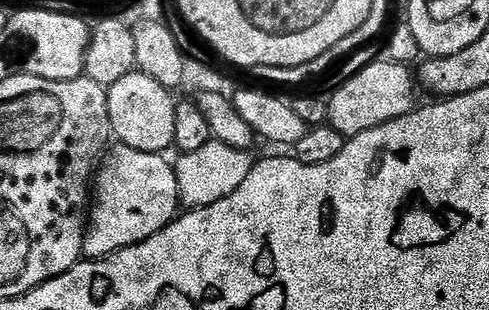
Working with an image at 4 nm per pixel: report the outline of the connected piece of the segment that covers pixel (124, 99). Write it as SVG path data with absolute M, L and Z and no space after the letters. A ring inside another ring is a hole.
M138 70L126 74L126 78L114 82L108 89L108 105L110 106L110 122L112 123L112 135L123 147L142 150L143 152L167 153L167 148L174 145L174 120L176 118L177 97L162 82L154 82L146 74Z

